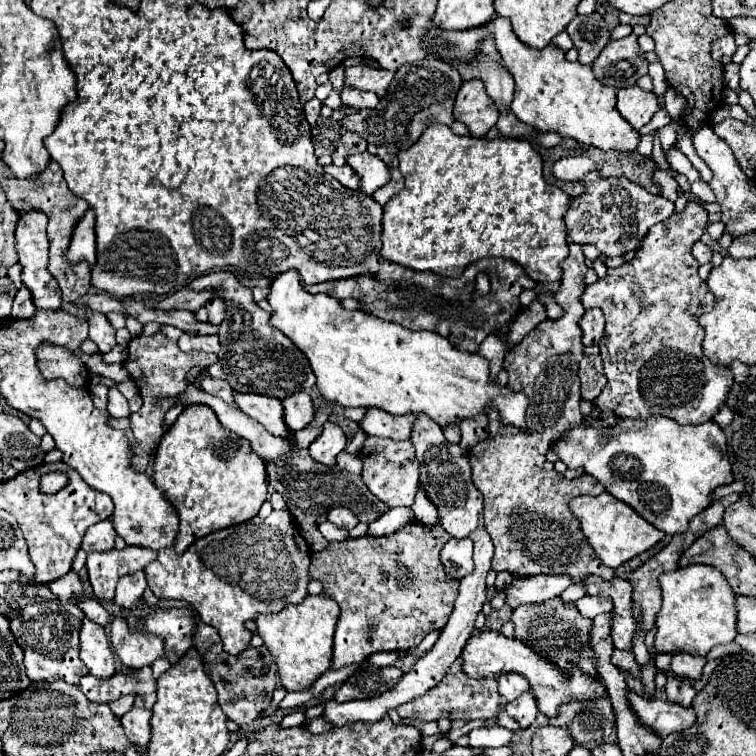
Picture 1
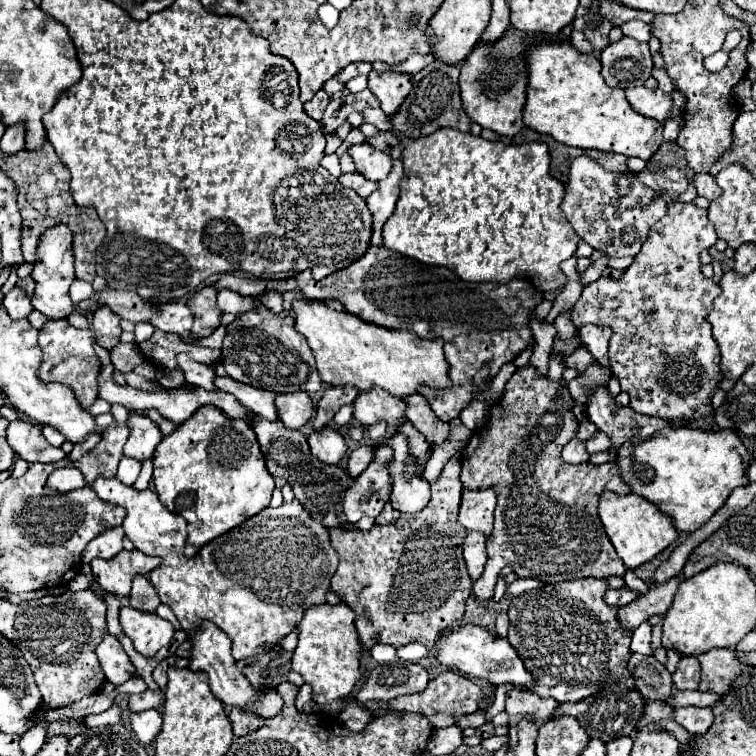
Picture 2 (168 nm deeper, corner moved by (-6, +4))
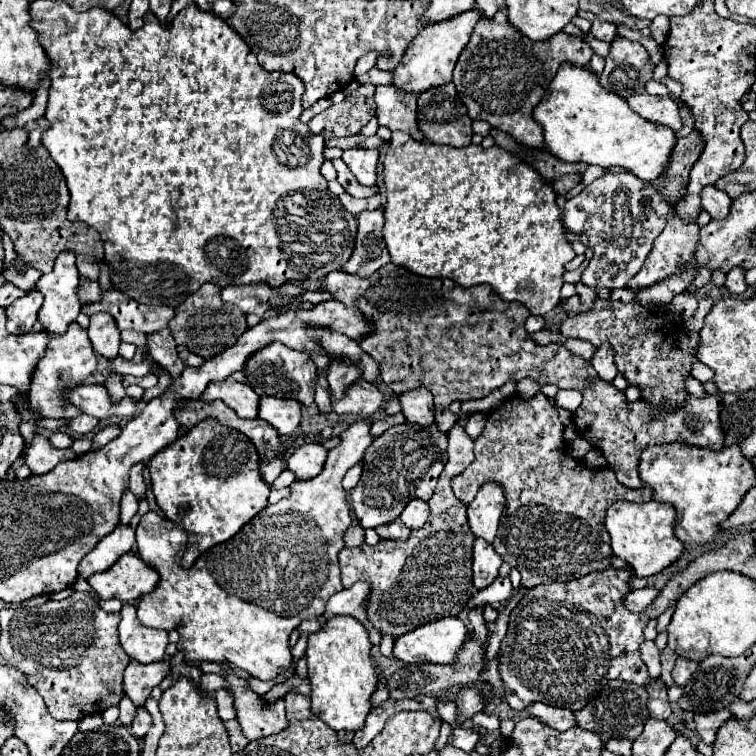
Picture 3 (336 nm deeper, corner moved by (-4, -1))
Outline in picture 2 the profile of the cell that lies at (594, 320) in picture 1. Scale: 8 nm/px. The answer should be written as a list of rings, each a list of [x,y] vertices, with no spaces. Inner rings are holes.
[[[584,326],[584,330],[580,330],[580,338],[582,344],[588,346],[588,350],[592,352],[592,356],[602,364],[608,366],[608,340],[612,336],[612,330],[602,328],[602,326]]]

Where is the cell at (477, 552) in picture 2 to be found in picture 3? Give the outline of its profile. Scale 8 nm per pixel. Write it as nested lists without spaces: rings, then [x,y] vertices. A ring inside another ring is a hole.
[[[476,539],[474,541],[474,587],[476,589],[484,589],[488,587],[496,577],[498,577],[498,569],[502,565],[500,555],[494,551],[494,547],[490,543],[486,543],[484,539]]]

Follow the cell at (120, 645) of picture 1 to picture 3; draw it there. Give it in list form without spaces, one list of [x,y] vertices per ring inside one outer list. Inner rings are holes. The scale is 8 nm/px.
[[[124,605],[120,615],[120,645],[128,653],[128,657],[138,663],[154,663],[162,659],[168,645],[168,633],[162,629],[144,627],[138,621],[134,605]]]

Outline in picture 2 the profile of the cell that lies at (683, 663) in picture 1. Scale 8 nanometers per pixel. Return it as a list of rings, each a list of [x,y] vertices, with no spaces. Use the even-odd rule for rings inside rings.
[[[716,648],[702,656],[698,656],[702,666],[702,678],[698,690],[728,694],[736,676],[742,672],[750,672],[750,664],[738,658],[738,652],[732,648]]]

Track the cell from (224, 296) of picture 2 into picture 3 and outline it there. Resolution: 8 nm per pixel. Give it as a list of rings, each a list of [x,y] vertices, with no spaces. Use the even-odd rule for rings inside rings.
[[[250,283],[238,287],[224,287],[222,301],[240,307],[246,315],[254,313],[262,317],[272,307],[284,307],[292,297],[300,297],[302,289],[296,285],[282,285],[278,289],[268,287],[266,283]]]

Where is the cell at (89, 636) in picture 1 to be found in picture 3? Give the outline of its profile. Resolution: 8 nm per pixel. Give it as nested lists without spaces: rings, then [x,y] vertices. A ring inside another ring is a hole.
[[[130,661],[124,669],[124,693],[130,701],[134,701],[138,707],[144,705],[144,701],[150,697],[152,687],[160,685],[160,681],[168,675],[170,665],[166,661],[156,661],[150,665],[142,665],[136,661]]]

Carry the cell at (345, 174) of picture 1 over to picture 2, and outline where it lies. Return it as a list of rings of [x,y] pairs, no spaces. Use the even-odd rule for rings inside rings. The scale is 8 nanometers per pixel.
[[[342,174],[340,176],[340,184],[346,186],[346,188],[352,188],[362,198],[368,198],[378,188],[376,182],[370,182],[364,176],[360,176],[360,174]]]

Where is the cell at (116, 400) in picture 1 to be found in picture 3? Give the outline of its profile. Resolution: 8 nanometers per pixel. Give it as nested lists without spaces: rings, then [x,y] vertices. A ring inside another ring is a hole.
[[[146,461],[136,463],[134,469],[130,469],[130,491],[136,497],[144,497],[144,493],[146,493],[146,483],[144,483],[144,477],[142,477],[144,467],[146,467]]]

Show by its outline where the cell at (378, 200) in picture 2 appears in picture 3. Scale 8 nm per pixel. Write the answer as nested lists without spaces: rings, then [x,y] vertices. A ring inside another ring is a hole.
[[[378,207],[374,211],[362,211],[358,215],[356,247],[350,261],[342,265],[342,271],[372,275],[390,261],[386,243],[382,239],[382,227],[384,227],[384,207]]]

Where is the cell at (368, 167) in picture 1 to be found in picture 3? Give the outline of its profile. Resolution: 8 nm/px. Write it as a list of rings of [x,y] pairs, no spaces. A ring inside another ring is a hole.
[[[348,149],[342,155],[342,161],[354,173],[360,185],[374,187],[378,181],[378,151],[376,149]]]

